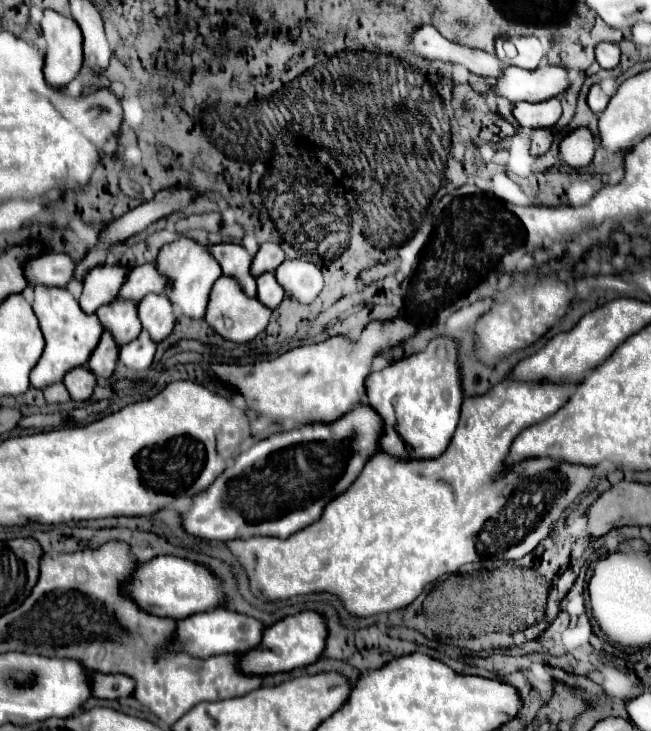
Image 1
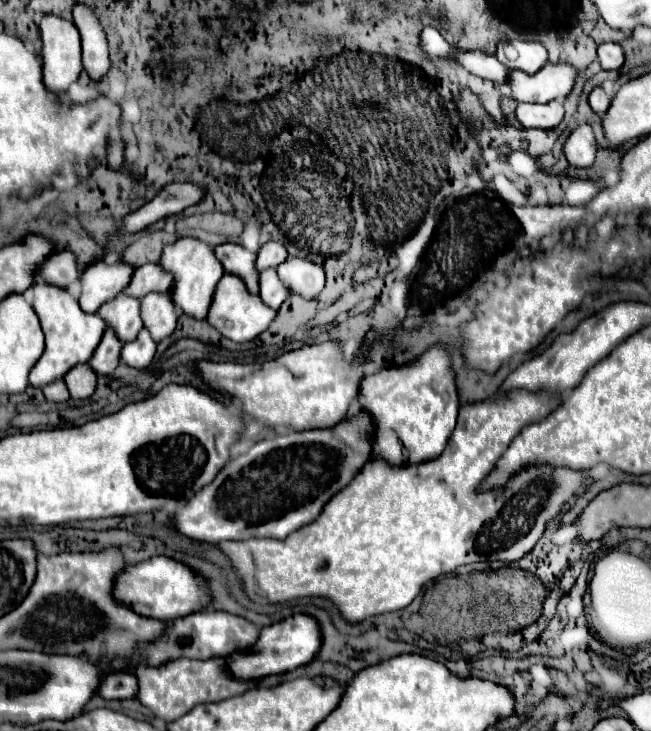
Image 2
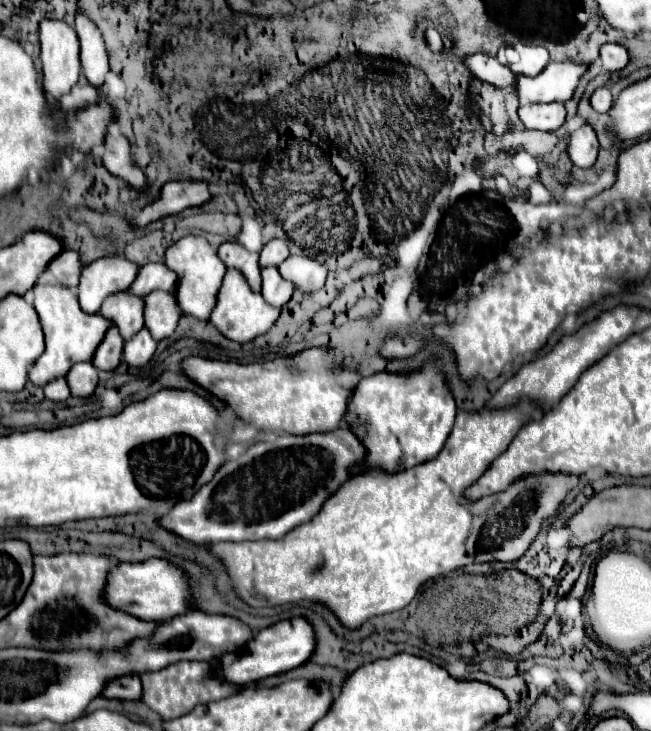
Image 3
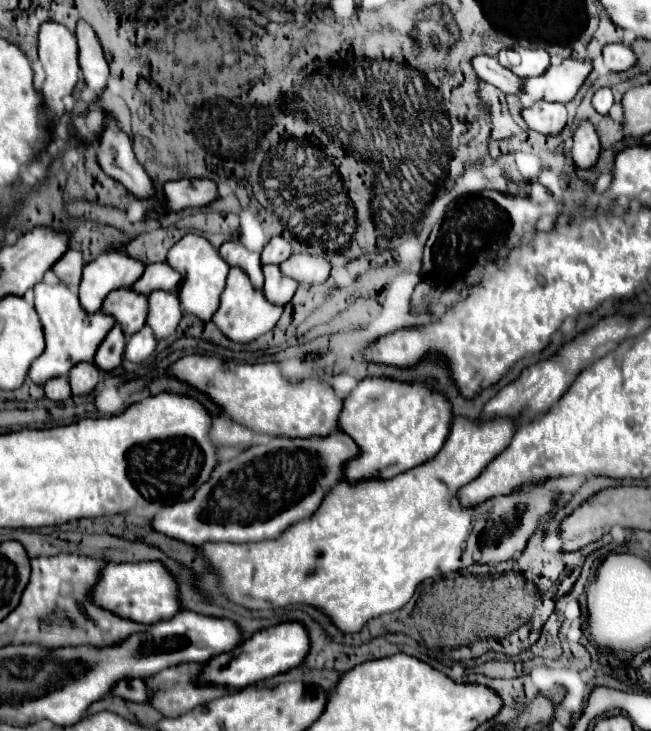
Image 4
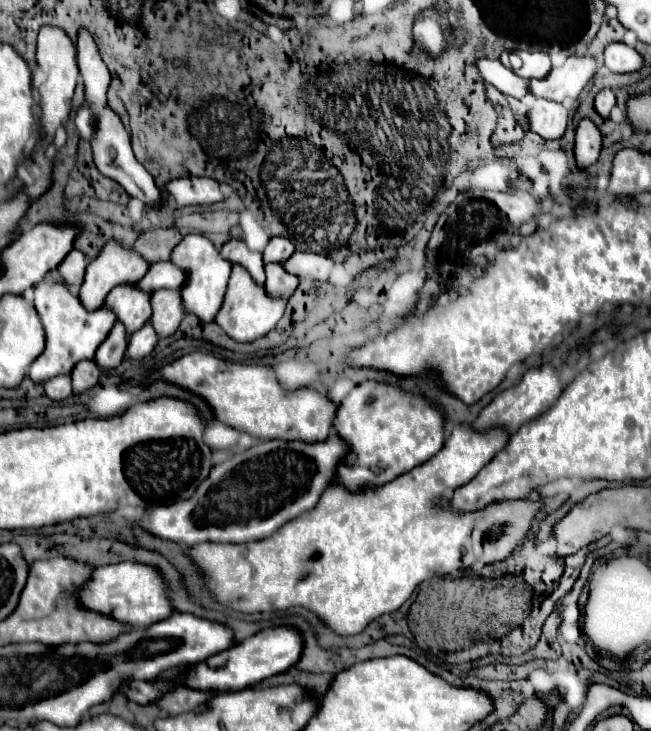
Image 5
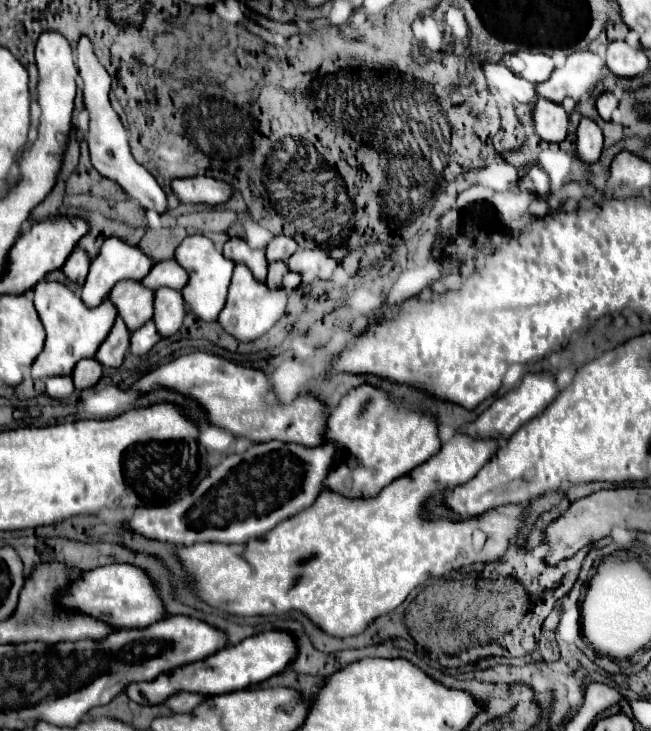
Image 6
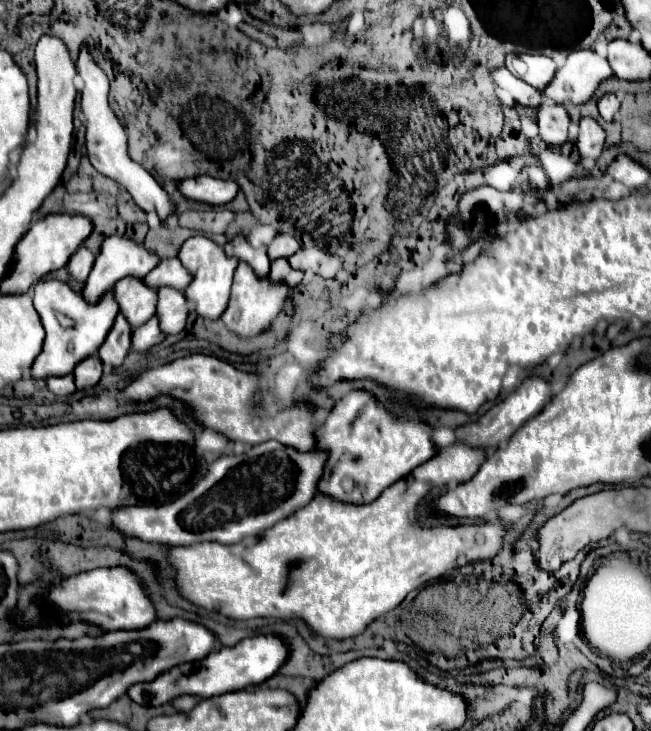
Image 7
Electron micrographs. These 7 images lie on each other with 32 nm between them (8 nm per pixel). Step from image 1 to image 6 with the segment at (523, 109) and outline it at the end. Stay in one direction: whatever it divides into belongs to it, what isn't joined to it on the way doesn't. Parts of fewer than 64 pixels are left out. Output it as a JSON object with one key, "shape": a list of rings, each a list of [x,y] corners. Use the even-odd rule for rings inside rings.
{"shape":[[[538,98],[532,110],[534,130],[542,140],[562,142],[568,132],[568,114],[562,104]]]}

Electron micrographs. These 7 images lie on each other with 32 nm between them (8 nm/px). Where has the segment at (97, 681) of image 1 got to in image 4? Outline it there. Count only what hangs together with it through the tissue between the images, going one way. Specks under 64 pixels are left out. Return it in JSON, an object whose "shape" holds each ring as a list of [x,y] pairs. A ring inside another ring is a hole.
{"shape":[[[120,680],[120,684],[112,688],[110,696],[118,696],[124,700],[132,700],[132,702],[146,702],[148,690],[142,680]]]}

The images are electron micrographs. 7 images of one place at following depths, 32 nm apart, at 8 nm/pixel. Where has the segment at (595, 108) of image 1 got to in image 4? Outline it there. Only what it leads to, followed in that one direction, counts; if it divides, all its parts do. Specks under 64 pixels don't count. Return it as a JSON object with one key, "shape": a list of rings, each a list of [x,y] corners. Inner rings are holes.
{"shape":[[[600,88],[600,90],[594,94],[594,98],[592,98],[592,106],[594,106],[596,112],[600,112],[600,114],[608,114],[608,110],[612,108],[612,104],[614,104],[614,96],[612,96],[610,88]]]}

